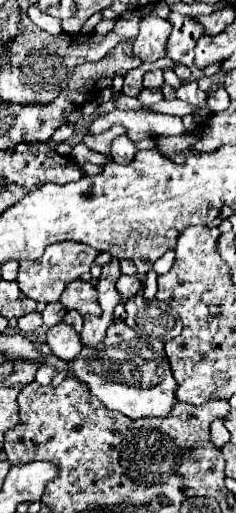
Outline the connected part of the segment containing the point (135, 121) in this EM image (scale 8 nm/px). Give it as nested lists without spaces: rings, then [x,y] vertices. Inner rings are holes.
[[[148,109],[114,111],[100,115],[92,121],[88,133],[98,135],[104,133],[114,125],[124,125],[128,129],[128,137],[136,143],[148,137],[162,137],[162,135],[182,135],[186,133],[184,123],[180,117],[174,115],[160,115]],[[140,113],[140,115],[138,115]]]

